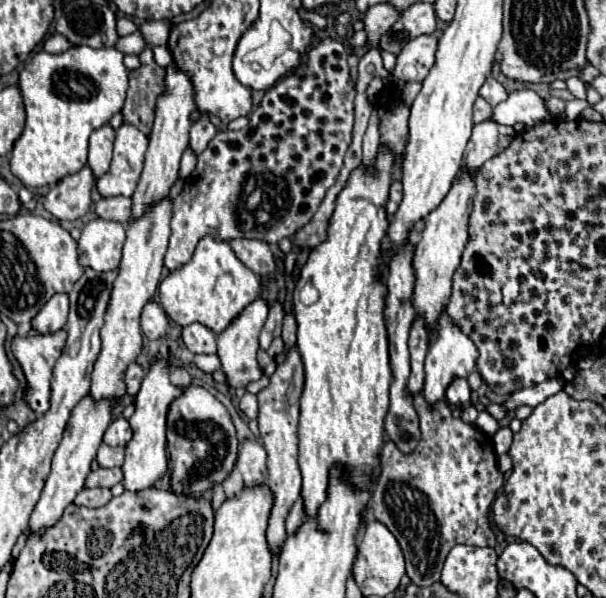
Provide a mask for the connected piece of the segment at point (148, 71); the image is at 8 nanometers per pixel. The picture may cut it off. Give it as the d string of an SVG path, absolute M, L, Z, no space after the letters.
M151 47L141 51L139 59L141 67L129 73L129 91L121 113L125 117L125 123L131 123L141 133L151 135L157 99L167 91L163 85L165 69L155 63Z

